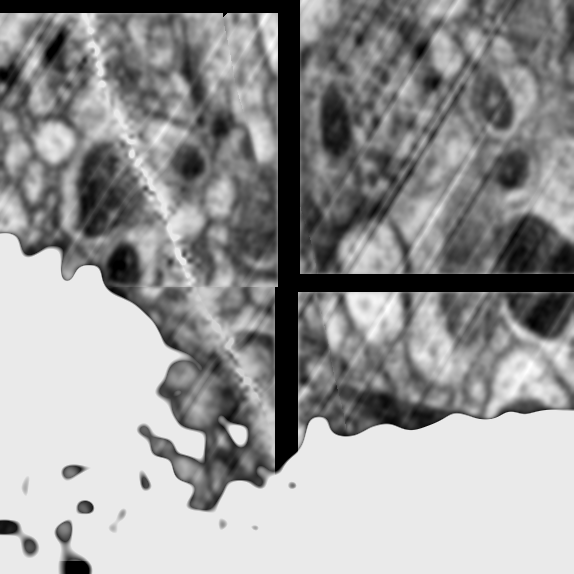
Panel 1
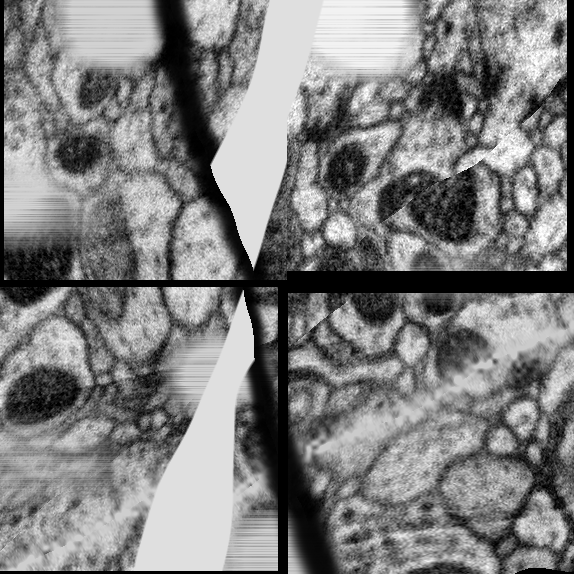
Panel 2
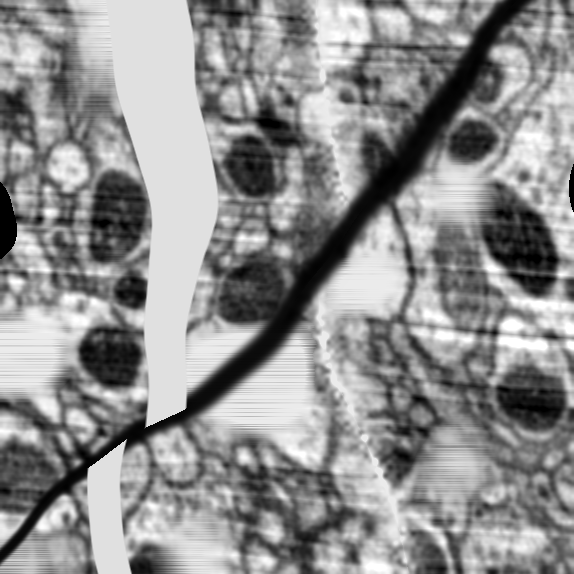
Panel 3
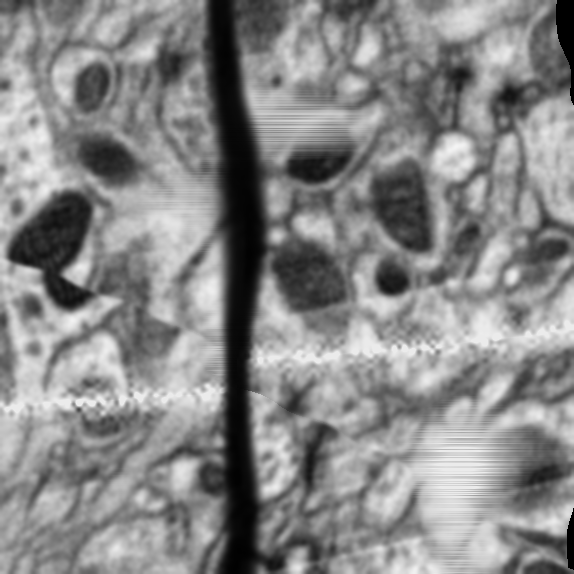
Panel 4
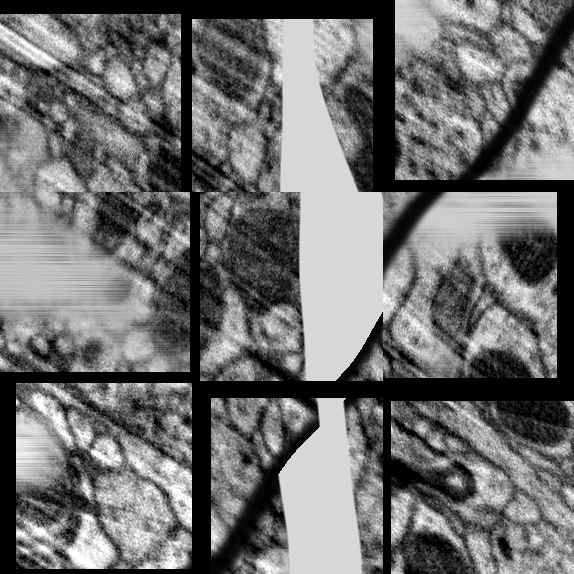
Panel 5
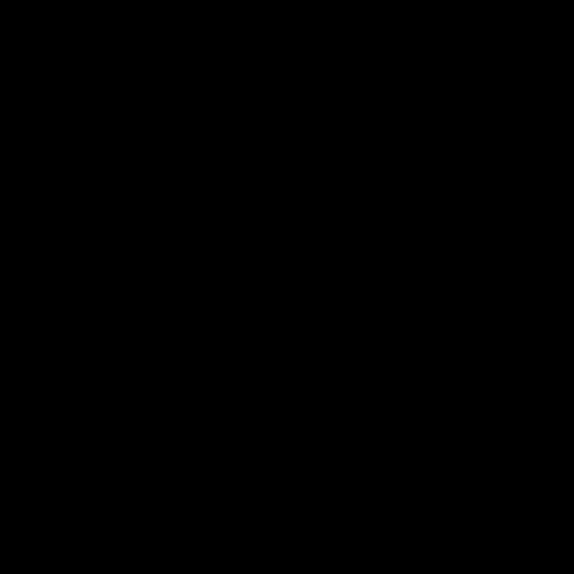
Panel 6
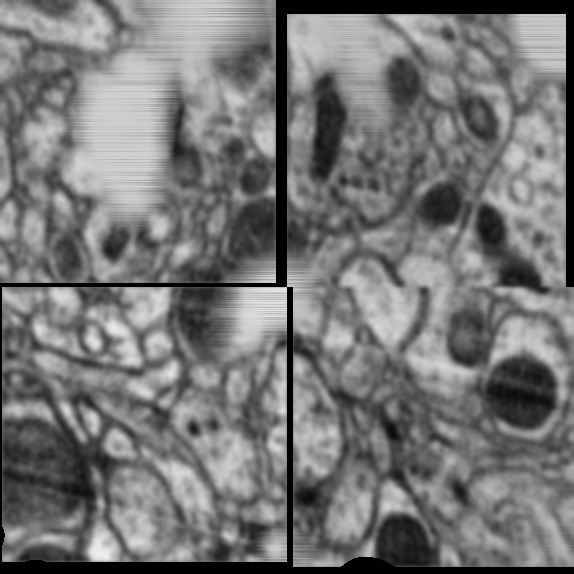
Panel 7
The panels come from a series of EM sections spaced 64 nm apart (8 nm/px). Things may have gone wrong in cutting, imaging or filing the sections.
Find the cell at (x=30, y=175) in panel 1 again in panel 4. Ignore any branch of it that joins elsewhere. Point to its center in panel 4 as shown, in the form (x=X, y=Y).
(x=476, y=191)

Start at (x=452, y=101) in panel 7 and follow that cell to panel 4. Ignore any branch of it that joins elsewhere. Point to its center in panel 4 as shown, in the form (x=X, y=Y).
(x=145, y=48)

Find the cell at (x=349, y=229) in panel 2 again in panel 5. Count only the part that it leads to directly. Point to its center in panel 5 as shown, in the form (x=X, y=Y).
(x=180, y=238)

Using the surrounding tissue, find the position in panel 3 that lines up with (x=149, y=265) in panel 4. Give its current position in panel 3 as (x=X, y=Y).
(x=441, y=259)

